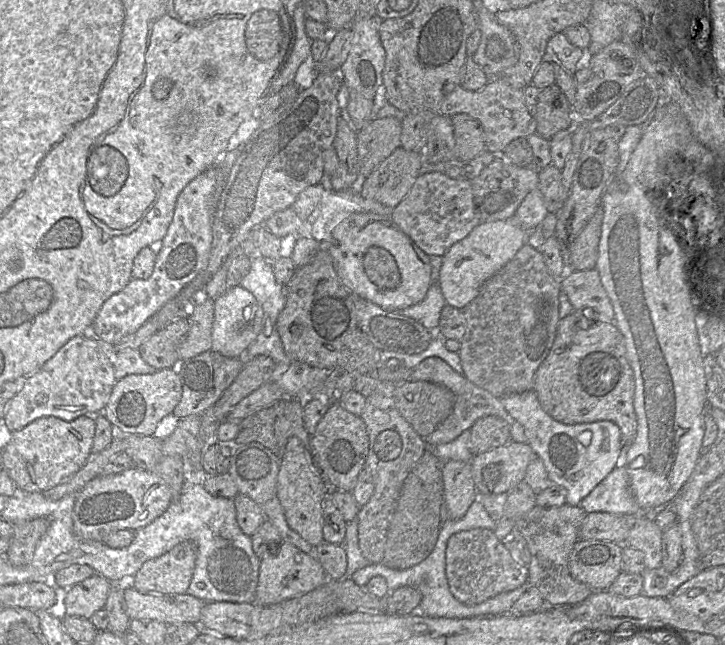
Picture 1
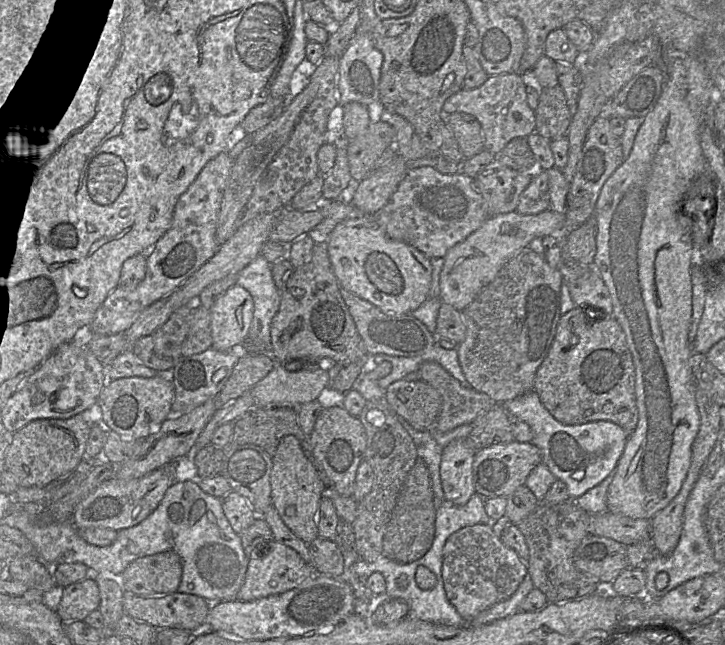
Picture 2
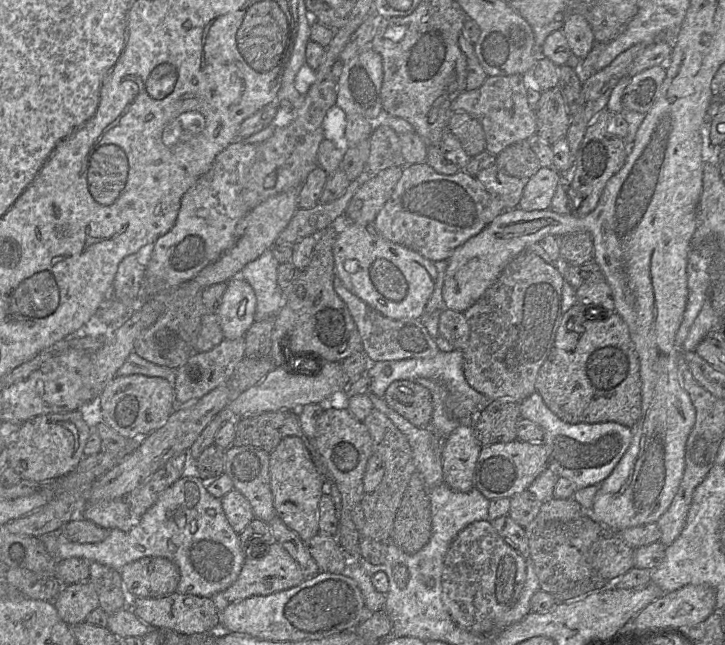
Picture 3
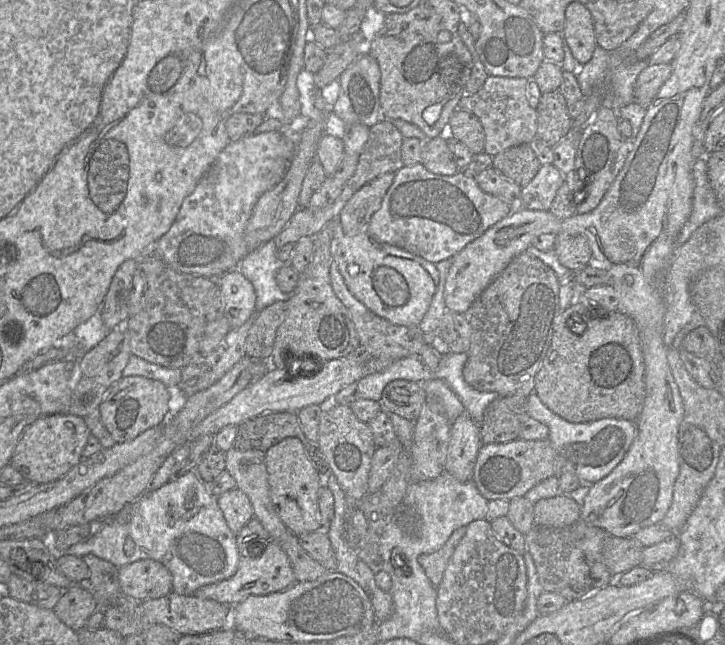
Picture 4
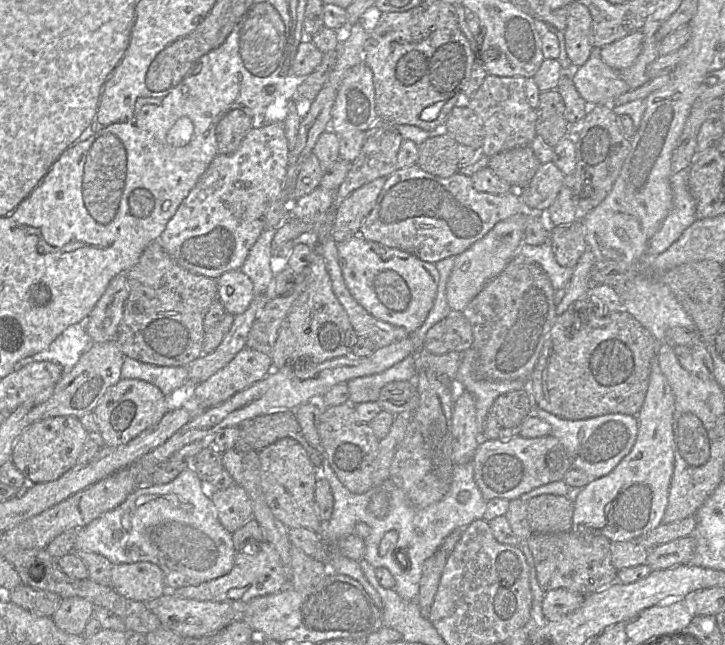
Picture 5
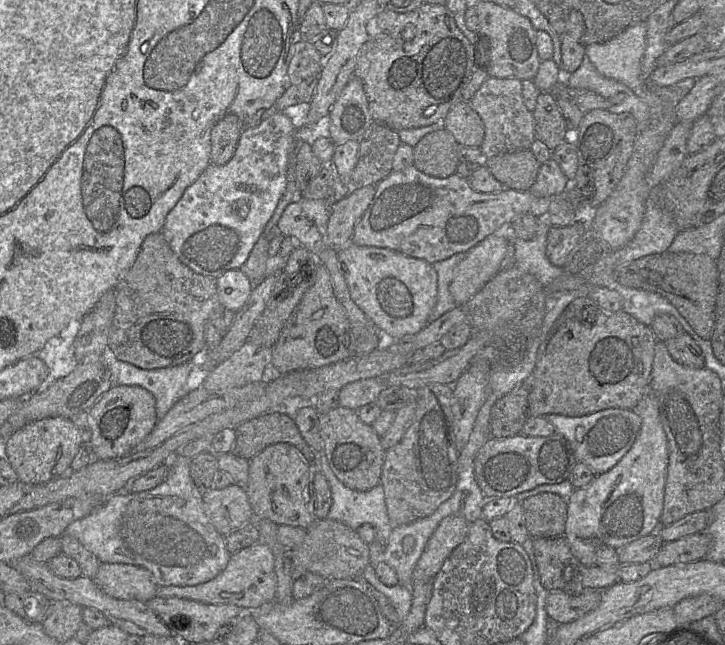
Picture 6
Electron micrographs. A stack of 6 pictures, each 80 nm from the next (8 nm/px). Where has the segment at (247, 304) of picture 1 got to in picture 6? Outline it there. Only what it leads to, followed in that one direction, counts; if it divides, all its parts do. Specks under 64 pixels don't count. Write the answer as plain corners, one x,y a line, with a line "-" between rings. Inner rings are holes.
241,269
226,271
216,279
222,306
233,312
240,310
249,299
254,285

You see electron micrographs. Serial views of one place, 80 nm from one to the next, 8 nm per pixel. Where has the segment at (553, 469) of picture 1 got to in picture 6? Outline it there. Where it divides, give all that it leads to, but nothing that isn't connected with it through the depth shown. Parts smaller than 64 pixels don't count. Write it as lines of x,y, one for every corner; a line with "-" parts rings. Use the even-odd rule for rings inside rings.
609,408
584,416
564,416
549,414
547,420
554,426
555,432
562,434
570,443
576,462
586,464
596,475
615,466
633,445
640,427
641,418
636,410

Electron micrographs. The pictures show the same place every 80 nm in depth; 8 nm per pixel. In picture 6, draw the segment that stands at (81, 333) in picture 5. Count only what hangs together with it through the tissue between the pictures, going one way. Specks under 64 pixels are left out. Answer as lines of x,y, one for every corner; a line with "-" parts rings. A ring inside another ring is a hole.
72,320
60,334
49,339
36,354
48,368
47,378
39,390
47,389
59,379
72,373
76,368
79,361
74,354
74,340
80,330
81,321

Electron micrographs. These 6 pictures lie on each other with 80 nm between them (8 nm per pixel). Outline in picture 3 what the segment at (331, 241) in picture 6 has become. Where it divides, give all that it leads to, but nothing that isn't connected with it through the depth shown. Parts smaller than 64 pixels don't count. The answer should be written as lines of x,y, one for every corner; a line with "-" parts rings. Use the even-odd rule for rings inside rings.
390,167
365,182
355,192
345,211
349,222
373,225
373,222
390,198
404,167

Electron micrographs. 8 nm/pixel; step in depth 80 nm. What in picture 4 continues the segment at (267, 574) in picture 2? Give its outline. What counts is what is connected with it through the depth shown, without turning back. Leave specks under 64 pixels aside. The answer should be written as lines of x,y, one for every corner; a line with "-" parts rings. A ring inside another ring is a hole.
270,539
266,551
260,557
240,557
235,574
225,580
199,588
194,595
215,600
227,606
235,606
249,596
268,595
285,590
295,584
296,578
290,560
280,543

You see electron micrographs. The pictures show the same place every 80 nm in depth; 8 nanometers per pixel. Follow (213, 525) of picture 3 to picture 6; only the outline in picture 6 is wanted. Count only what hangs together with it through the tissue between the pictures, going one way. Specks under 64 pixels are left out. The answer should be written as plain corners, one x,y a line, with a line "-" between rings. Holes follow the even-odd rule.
175,454
168,463
169,473
164,482
141,492
118,492
88,516
78,519
66,528
101,563
124,563
148,569
159,587
194,586
215,578
226,567
231,554
226,548
225,536
209,521
203,502
203,490
190,475
190,459

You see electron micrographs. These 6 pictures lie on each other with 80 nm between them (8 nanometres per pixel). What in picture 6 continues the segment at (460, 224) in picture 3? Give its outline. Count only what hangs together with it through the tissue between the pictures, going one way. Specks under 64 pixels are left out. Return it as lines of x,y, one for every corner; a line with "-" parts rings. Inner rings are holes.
411,165
400,171
392,171
376,185
376,192
370,205
354,227
351,243
361,247
394,250
434,264
457,253
466,253
496,231
506,230
518,215
545,217
554,199
554,197
537,197
529,191
513,189
480,193
471,188
468,178
456,173
447,178
434,178

